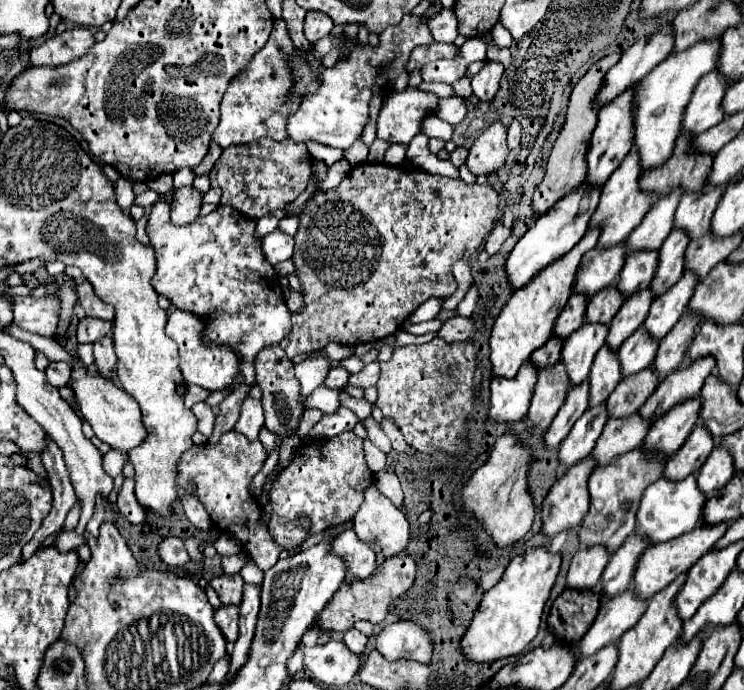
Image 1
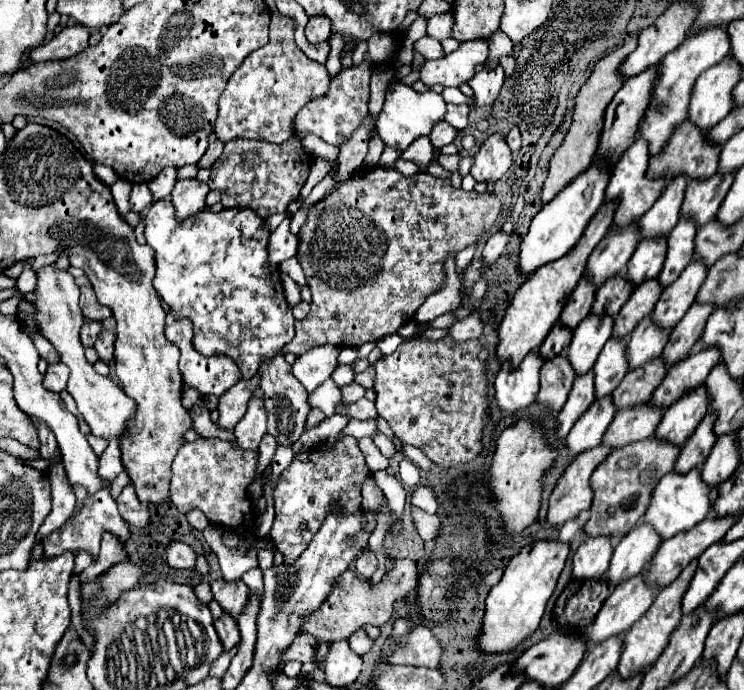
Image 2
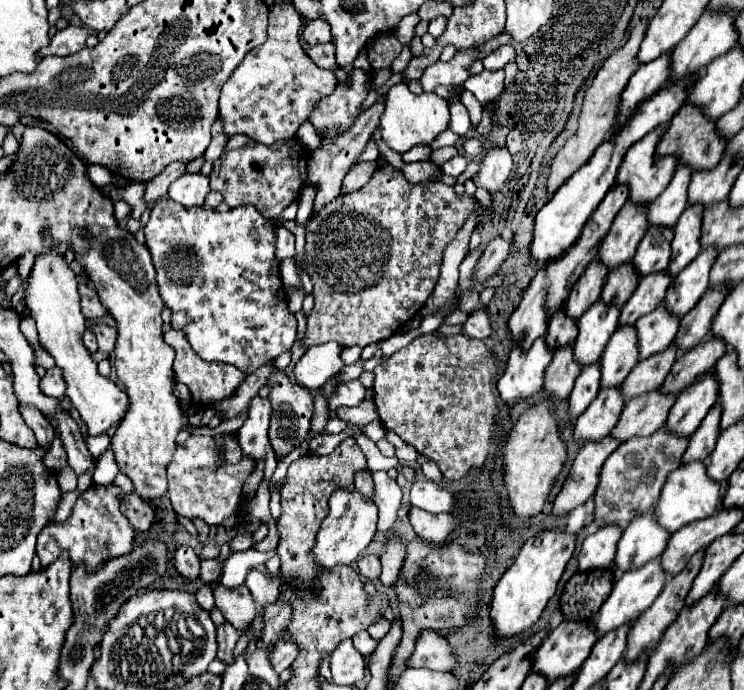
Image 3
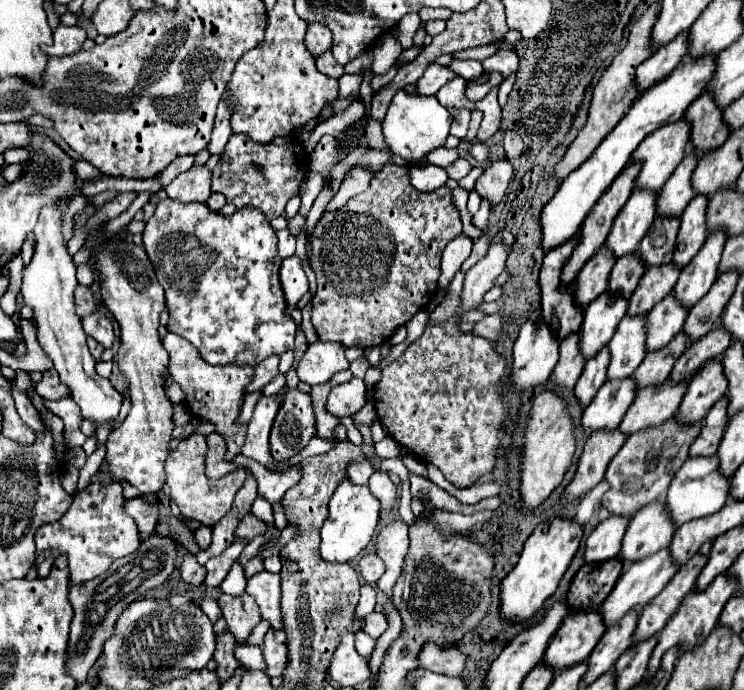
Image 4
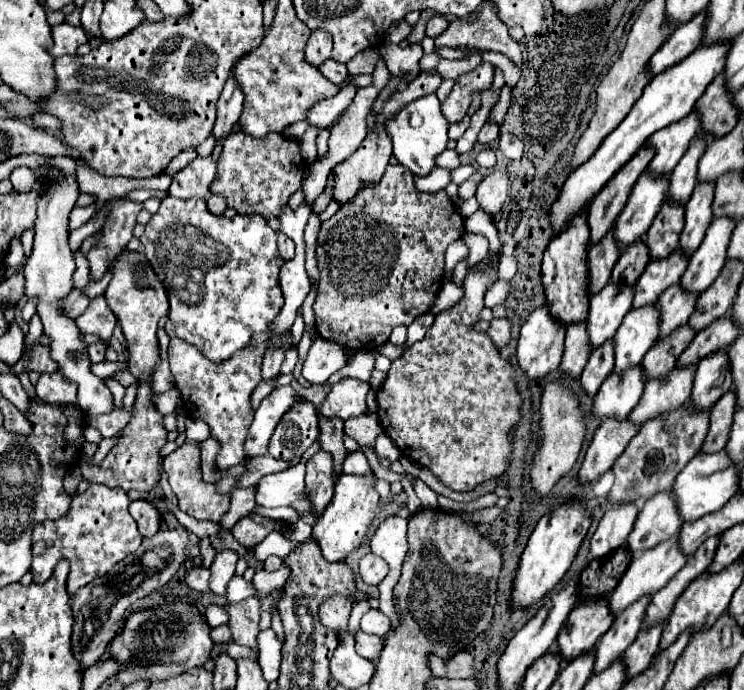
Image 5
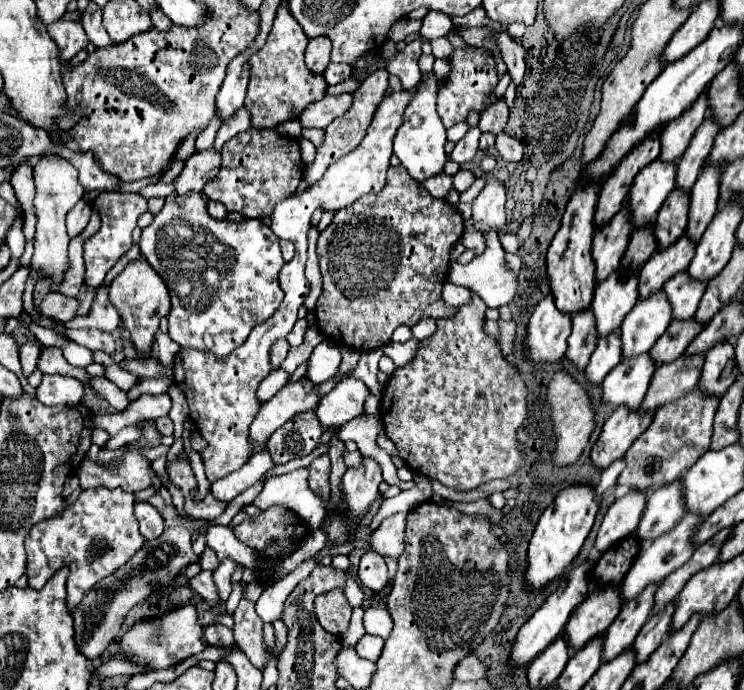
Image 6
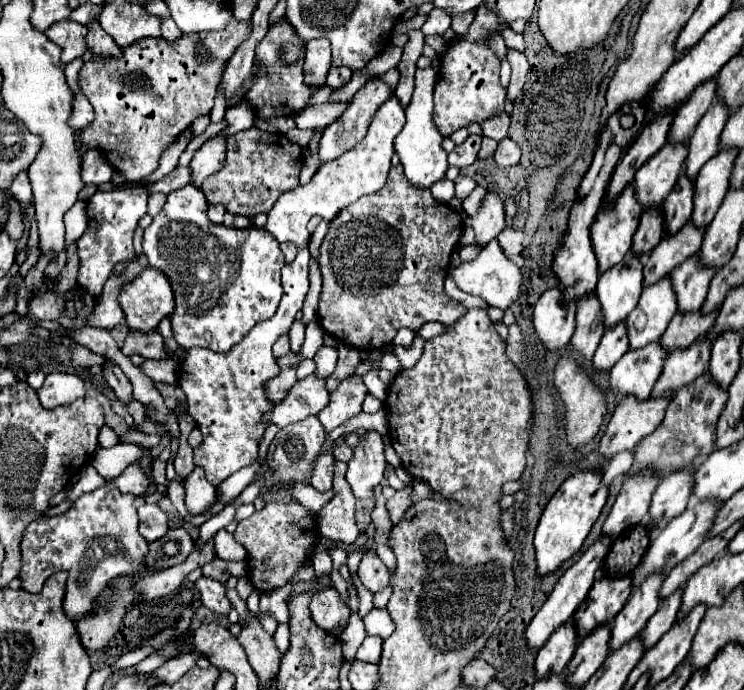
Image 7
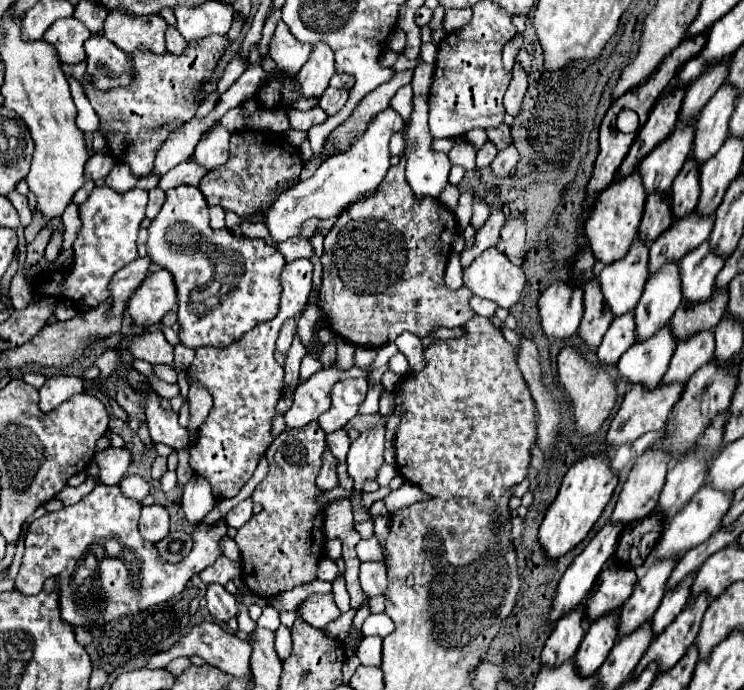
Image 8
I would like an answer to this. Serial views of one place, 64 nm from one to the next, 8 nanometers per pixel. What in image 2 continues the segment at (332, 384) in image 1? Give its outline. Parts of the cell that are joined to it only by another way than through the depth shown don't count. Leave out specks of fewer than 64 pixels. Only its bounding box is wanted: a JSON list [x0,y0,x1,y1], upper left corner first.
[332,366,354,386]

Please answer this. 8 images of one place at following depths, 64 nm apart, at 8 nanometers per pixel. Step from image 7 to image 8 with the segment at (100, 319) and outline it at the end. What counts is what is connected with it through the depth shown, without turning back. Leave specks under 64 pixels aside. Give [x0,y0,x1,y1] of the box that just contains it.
[110,258,150,312]

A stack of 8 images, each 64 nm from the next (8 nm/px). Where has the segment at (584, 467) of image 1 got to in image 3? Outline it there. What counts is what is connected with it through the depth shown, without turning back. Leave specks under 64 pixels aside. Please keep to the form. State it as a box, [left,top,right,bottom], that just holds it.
[554,436,620,514]

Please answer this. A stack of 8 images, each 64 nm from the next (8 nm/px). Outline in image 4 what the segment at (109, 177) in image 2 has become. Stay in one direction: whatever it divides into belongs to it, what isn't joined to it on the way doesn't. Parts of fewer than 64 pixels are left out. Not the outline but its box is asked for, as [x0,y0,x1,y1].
[74,160,102,180]

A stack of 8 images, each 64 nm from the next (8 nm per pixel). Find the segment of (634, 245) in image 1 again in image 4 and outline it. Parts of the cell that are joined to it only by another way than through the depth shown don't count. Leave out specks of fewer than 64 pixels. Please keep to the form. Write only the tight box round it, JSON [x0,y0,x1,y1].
[658,152,698,216]

